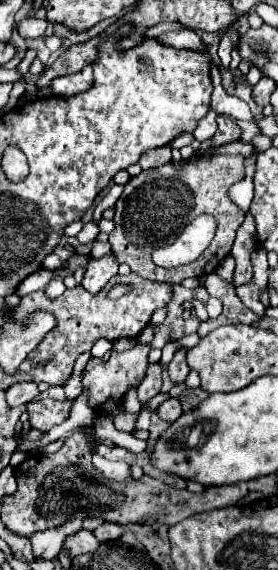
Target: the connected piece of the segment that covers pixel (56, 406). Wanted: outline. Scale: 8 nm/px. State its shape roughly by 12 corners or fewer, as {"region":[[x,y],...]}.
{"region":[[35,399],[26,406],[41,433],[69,417],[73,401]]}

